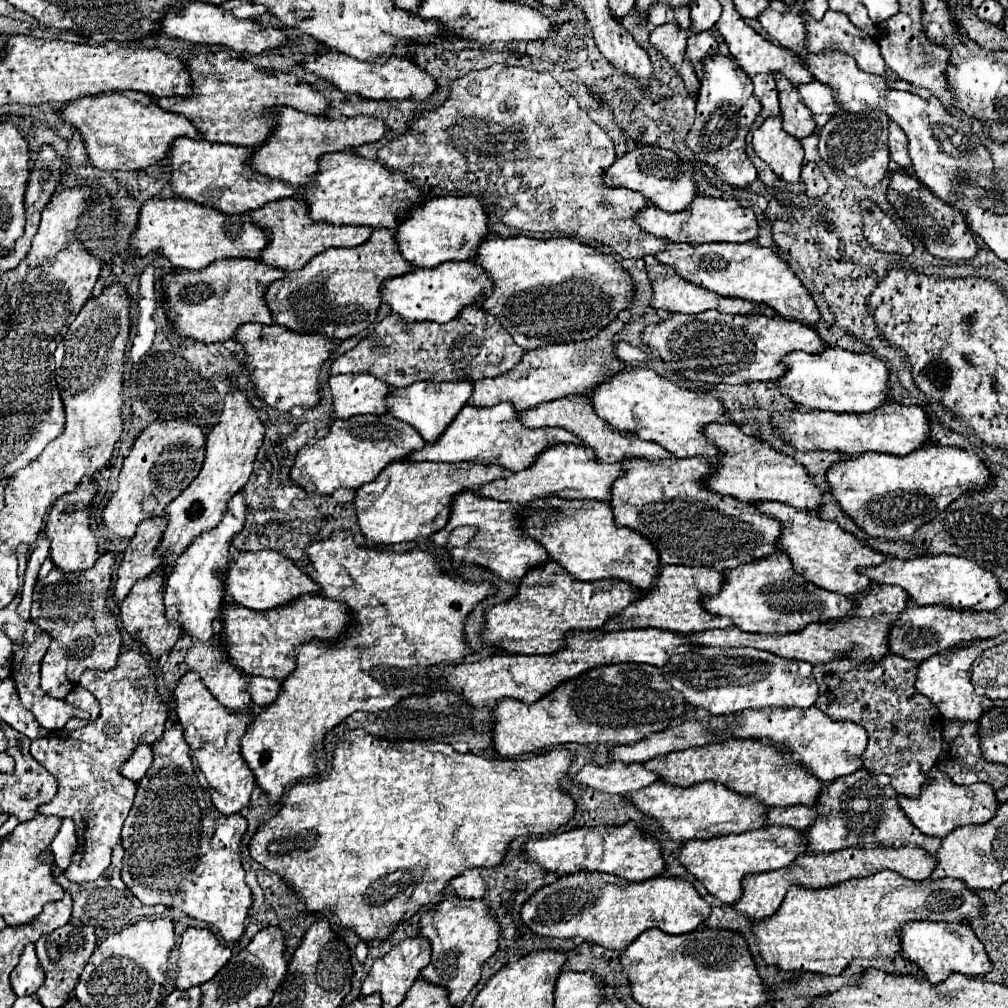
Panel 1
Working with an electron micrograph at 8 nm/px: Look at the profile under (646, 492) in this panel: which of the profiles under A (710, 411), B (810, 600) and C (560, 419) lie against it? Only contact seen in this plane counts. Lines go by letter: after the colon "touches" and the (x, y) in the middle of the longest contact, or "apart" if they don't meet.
A: touches (693, 456)
B: touches (754, 561)
C: touches (646, 459)

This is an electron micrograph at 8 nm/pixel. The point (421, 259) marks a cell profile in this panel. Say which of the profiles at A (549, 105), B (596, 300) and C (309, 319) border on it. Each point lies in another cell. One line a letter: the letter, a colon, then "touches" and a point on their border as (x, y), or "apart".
A: touches (477, 199)
B: touches (479, 245)
C: touches (400, 251)

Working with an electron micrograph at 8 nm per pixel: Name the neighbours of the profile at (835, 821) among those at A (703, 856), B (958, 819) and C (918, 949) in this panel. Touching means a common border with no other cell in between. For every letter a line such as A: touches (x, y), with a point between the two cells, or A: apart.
A: touches (806, 842)
B: touches (913, 823)
C: apart

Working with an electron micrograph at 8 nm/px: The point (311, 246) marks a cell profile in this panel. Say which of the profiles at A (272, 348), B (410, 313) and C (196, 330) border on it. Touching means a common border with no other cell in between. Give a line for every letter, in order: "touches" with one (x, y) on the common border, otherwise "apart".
A: apart
B: apart
C: touches (272, 265)

